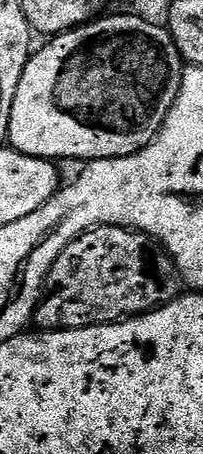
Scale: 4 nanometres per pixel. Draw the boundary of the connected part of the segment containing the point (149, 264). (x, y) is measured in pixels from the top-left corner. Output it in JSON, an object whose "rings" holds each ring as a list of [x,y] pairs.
{"rings":[[[95,227],[84,235],[79,235],[57,257],[57,261],[49,269],[41,292],[39,306],[35,309],[34,326],[48,331],[72,331],[82,327],[96,327],[102,323],[120,323],[122,319],[130,319],[137,315],[143,315],[146,311],[154,311],[156,307],[162,307],[164,303],[173,301],[181,294],[181,280],[170,255],[148,235],[144,235],[130,227]]]}

